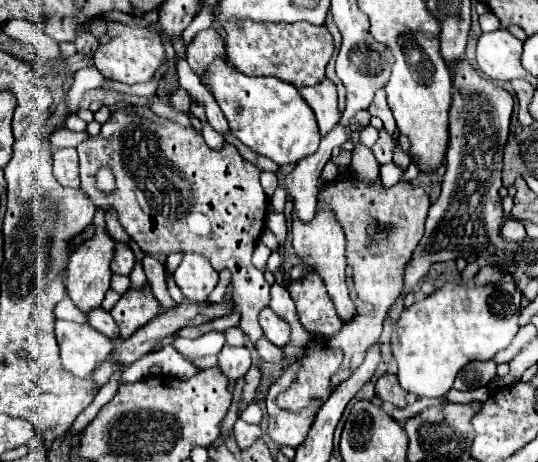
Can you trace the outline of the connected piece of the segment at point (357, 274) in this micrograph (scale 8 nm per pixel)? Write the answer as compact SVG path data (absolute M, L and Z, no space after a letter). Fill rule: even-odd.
M348 175L330 181L328 187L320 195L320 209L330 207L336 211L338 221L346 231L346 257L348 265L352 265L352 279L356 285L356 293L360 297L378 297L378 303L370 317L356 317L352 323L344 325L340 333L336 333L328 347L340 349L344 353L342 365L332 377L332 389L346 381L364 361L366 349L372 347L380 333L384 317L390 305L398 299L404 285L404 265L408 265L416 245L422 239L424 221L428 215L428 193L422 187L414 187L412 183L396 183L390 189L382 189L380 181L374 185L366 185L360 179Z

